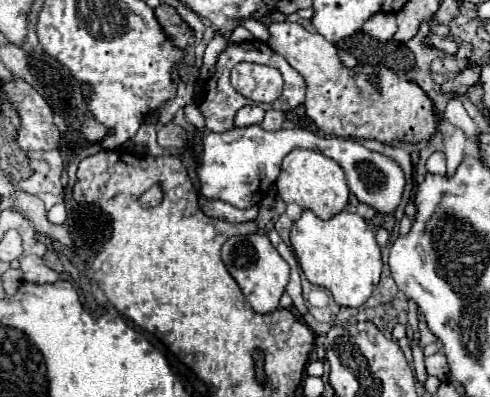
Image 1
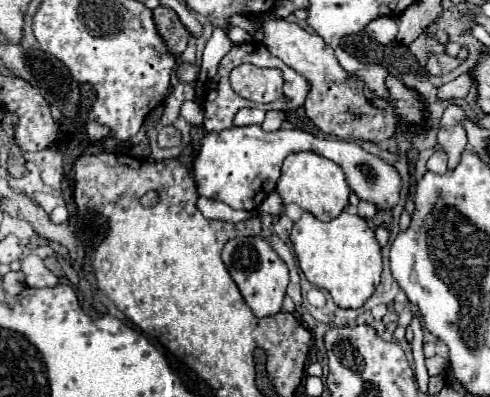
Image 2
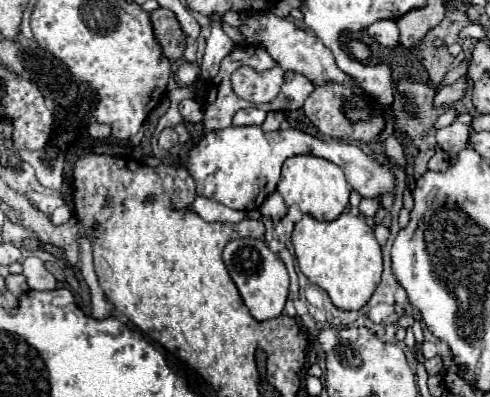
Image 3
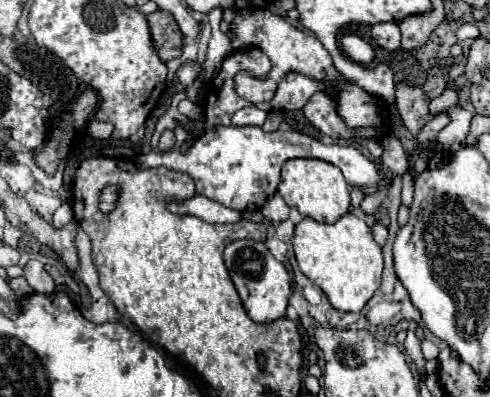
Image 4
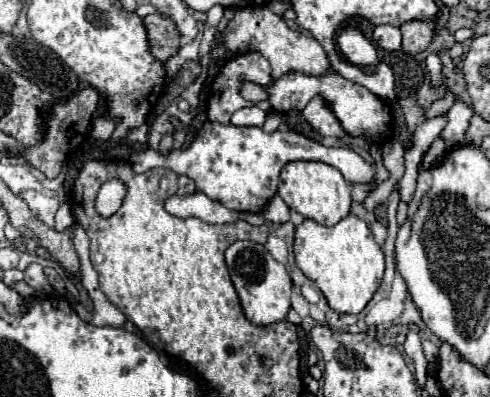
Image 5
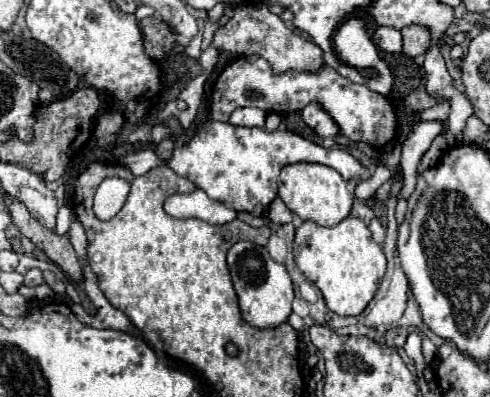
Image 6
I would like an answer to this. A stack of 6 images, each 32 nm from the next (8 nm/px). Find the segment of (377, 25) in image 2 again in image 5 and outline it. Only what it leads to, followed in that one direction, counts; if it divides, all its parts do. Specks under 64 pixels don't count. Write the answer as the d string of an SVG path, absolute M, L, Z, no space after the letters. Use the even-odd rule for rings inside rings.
M388 24L376 26L376 28L374 28L374 34L372 34L372 40L374 40L380 48L384 48L384 50L388 50L388 52L396 52L396 50L400 50L400 46L402 46L400 30L394 28L394 26L388 26Z

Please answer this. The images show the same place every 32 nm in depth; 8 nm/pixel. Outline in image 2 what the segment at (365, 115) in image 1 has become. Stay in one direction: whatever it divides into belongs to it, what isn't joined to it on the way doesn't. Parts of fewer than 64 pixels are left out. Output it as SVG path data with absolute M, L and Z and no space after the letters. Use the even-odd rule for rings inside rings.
M274 14L250 16L248 20L256 28L264 30L264 46L272 52L272 56L280 58L288 68L296 70L310 82L312 90L308 93L303 107L314 126L320 128L324 134L340 140L370 140L380 144L394 136L398 122L396 116L400 116L404 124L422 124L424 110L418 94L406 88L398 78L388 76L386 84L390 90L390 100L380 100L362 84L362 80L340 68L334 50L318 34L310 34L298 24L276 18Z

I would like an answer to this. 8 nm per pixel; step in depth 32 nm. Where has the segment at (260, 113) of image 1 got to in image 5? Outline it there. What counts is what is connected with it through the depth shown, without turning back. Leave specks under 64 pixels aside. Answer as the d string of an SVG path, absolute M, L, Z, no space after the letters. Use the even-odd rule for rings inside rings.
M250 106L250 108L240 108L232 114L232 124L234 126L264 126L264 120L266 120L266 112L256 108L256 106Z

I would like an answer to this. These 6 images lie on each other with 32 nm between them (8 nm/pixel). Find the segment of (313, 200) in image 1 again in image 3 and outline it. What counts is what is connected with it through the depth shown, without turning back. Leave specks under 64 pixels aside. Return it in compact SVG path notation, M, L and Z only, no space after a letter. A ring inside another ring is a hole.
M292 156L284 162L282 166L282 178L278 182L278 192L284 198L286 206L300 206L302 214L310 214L316 220L322 222L332 222L336 220L336 216L340 216L342 212L346 212L348 208L348 196L350 196L350 186L344 178L344 172L324 160L324 158L316 158L316 156Z

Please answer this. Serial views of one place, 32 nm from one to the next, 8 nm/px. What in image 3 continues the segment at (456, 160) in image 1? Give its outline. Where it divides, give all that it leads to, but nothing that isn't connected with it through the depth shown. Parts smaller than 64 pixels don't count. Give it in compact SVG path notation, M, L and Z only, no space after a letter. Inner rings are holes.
M458 112L456 120L436 132L436 142L450 156L450 162L456 160L456 154L468 146L468 130L472 116L468 112Z

